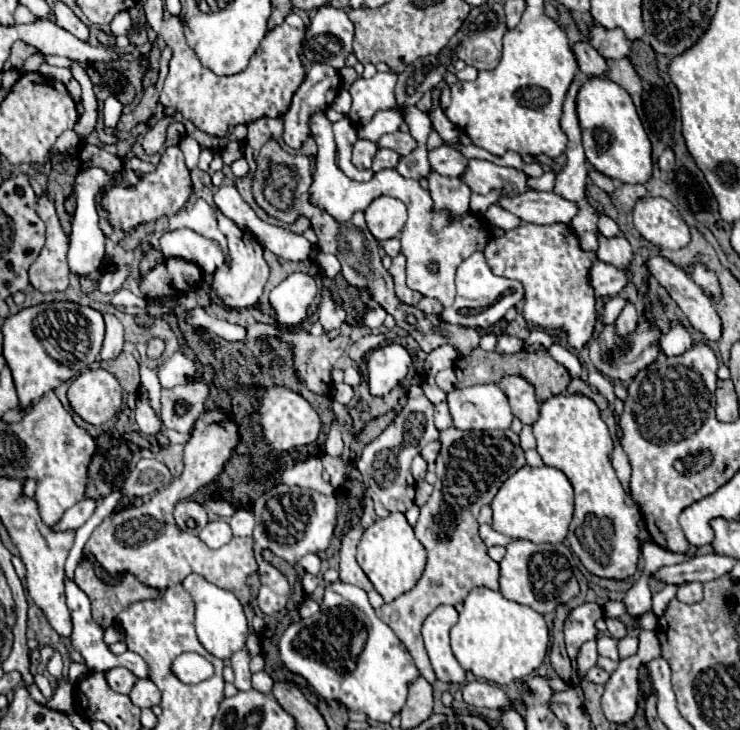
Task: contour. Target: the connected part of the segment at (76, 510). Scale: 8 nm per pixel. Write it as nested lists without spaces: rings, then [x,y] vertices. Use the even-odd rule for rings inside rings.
[[[84,498],[84,500],[80,500],[76,506],[68,508],[68,510],[62,514],[60,522],[56,522],[56,526],[50,526],[50,530],[52,530],[52,532],[78,530],[78,528],[80,528],[80,526],[82,526],[90,516],[92,516],[94,508],[96,508],[96,502]]]

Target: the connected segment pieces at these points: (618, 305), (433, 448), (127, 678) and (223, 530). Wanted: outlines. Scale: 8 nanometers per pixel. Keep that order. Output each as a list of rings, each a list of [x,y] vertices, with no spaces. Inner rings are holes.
[[[614,296],[610,298],[606,304],[604,304],[604,312],[602,312],[602,322],[604,324],[612,324],[618,316],[620,316],[620,310],[624,310],[626,306],[626,300],[622,296]]]
[[[430,442],[428,446],[422,448],[422,458],[428,462],[428,470],[434,470],[434,460],[440,452],[440,442]]]
[[[112,668],[112,670],[104,672],[104,678],[108,678],[108,686],[112,686],[112,690],[116,690],[118,694],[128,694],[130,688],[134,686],[134,682],[138,680],[126,668]]]
[[[224,520],[208,522],[206,528],[200,532],[200,540],[206,542],[210,548],[220,548],[232,540],[232,530]]]

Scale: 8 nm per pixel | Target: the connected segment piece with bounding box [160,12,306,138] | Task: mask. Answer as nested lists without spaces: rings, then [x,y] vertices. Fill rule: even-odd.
[[[292,12],[280,26],[272,28],[264,36],[244,72],[234,76],[216,76],[212,70],[204,68],[194,56],[194,52],[188,48],[180,16],[172,16],[160,26],[164,42],[174,52],[170,60],[170,72],[160,92],[160,102],[164,106],[176,108],[186,120],[190,120],[202,132],[220,138],[228,136],[232,128],[238,124],[250,124],[262,116],[278,118],[288,110],[294,92],[304,80],[304,66],[298,56],[304,32],[306,26],[302,18]]]

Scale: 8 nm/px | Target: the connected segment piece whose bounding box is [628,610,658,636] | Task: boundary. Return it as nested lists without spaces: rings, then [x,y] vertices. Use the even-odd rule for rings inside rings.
[[[648,610],[648,612],[638,616],[638,622],[632,624],[632,628],[628,630],[628,636],[638,636],[638,630],[654,630],[656,622],[658,622],[656,614],[652,610]]]

